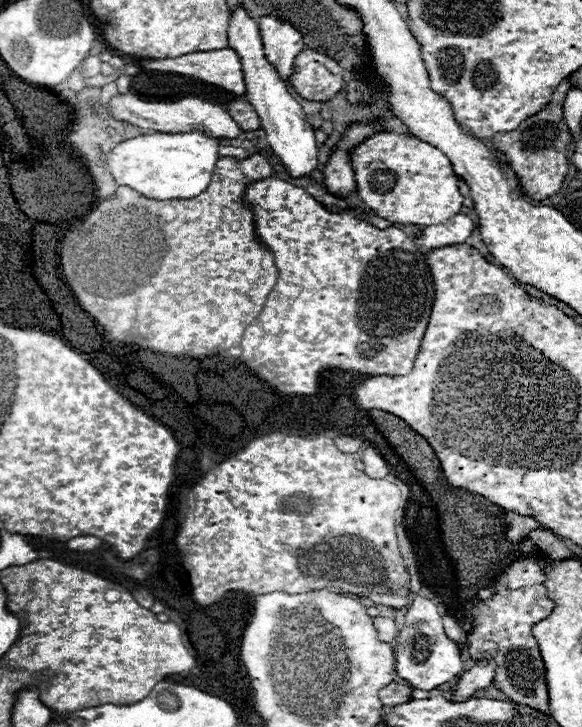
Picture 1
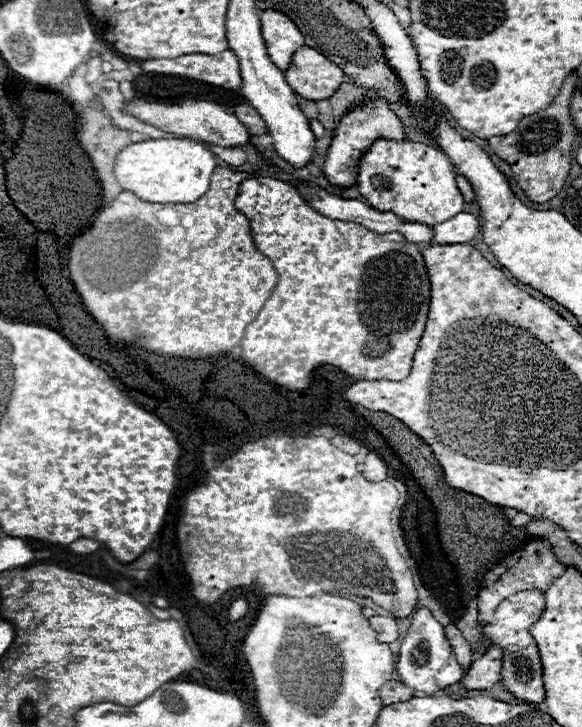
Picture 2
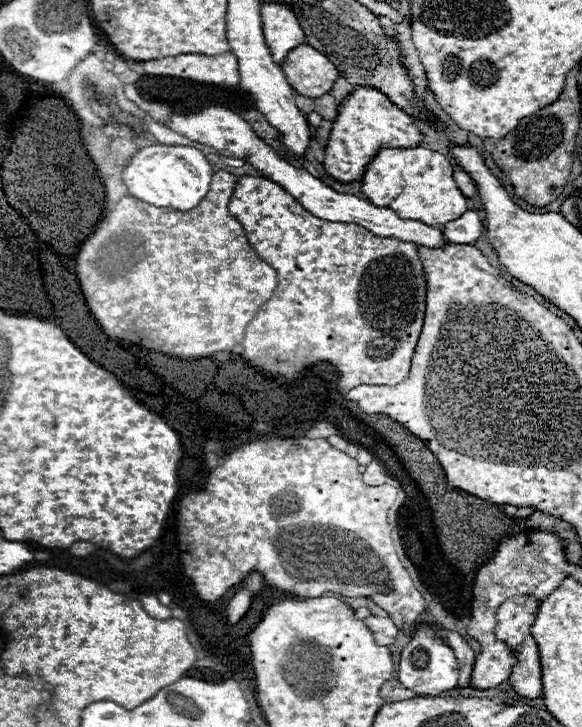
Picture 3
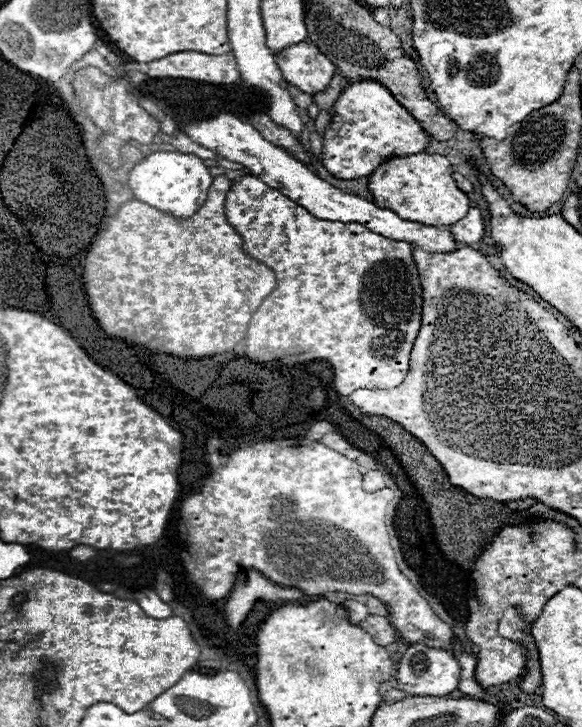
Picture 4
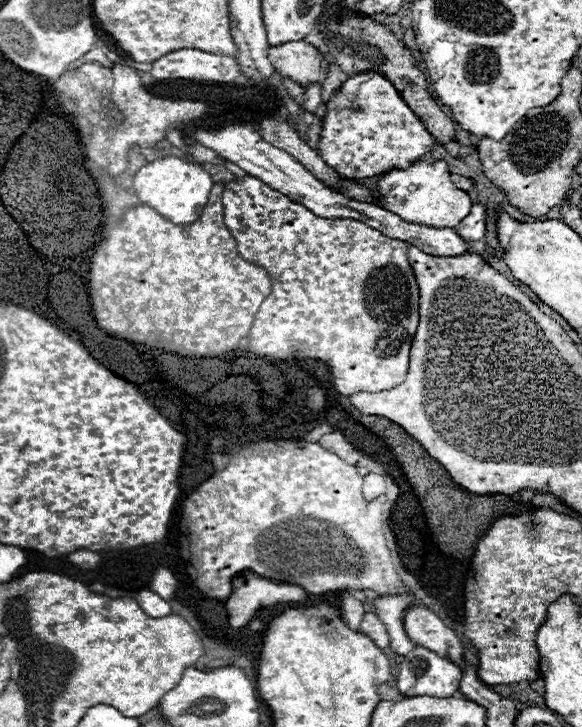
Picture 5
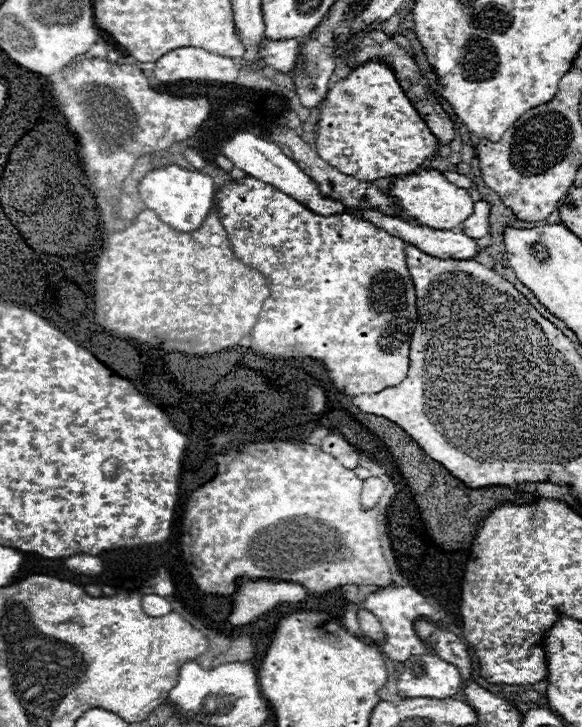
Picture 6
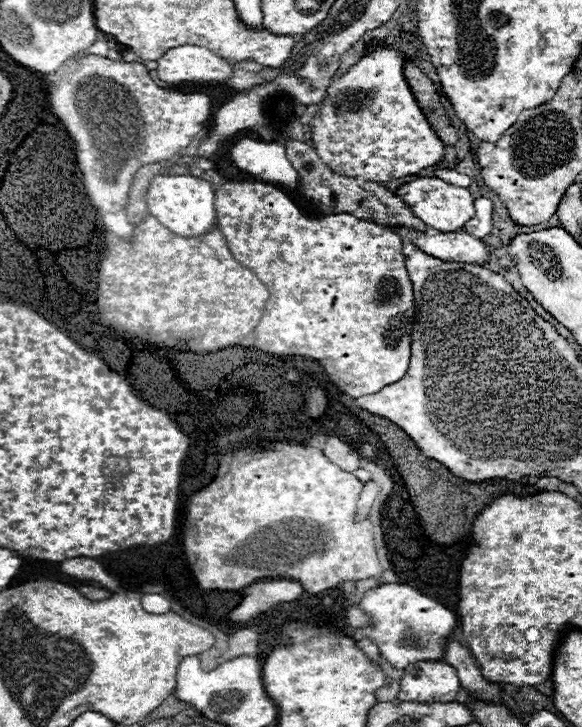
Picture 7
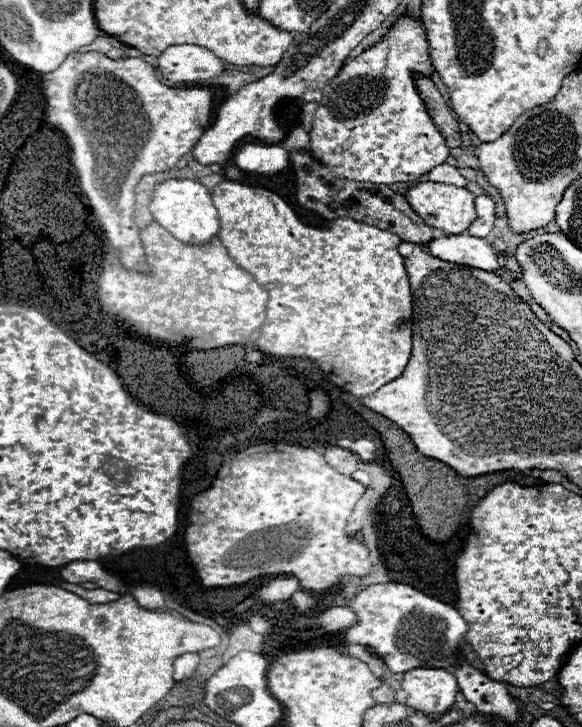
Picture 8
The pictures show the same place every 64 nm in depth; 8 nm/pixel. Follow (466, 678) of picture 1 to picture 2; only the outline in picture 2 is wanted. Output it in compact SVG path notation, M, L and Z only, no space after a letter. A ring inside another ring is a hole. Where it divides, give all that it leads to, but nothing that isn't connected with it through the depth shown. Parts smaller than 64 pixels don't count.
M492 646L480 660L476 660L460 684L466 690L486 690L500 682L500 670L502 670L502 650L498 646Z

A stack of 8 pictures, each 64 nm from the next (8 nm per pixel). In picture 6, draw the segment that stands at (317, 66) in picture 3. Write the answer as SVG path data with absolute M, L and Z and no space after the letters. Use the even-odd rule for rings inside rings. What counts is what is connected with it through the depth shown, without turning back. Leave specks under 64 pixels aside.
M264 40L264 46L260 46L262 60L274 68L276 72L290 74L298 64L298 40Z

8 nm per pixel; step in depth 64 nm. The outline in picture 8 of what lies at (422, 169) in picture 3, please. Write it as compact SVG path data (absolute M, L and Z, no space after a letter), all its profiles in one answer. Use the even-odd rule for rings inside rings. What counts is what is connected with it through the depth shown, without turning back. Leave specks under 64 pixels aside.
M418 182L410 186L404 194L412 210L432 228L442 230L444 234L460 234L468 230L468 226L476 220L476 210L474 210L474 196L466 188L456 188L450 184L440 184L440 182Z

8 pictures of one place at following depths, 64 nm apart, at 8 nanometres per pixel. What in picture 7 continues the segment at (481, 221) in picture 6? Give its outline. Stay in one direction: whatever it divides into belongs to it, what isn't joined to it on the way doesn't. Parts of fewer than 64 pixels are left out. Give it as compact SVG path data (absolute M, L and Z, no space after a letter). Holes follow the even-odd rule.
M478 198L474 200L474 206L476 206L476 214L472 220L468 220L464 224L464 232L466 234L472 234L474 238L484 238L490 234L492 230L492 200L488 198Z

